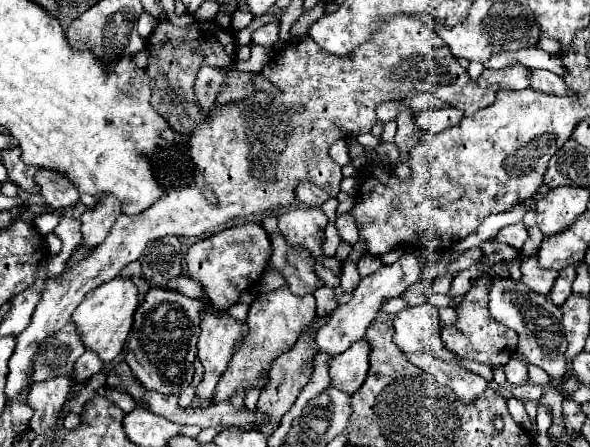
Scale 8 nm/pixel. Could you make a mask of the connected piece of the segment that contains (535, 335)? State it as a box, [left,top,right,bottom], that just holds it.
[482,267,568,385]

